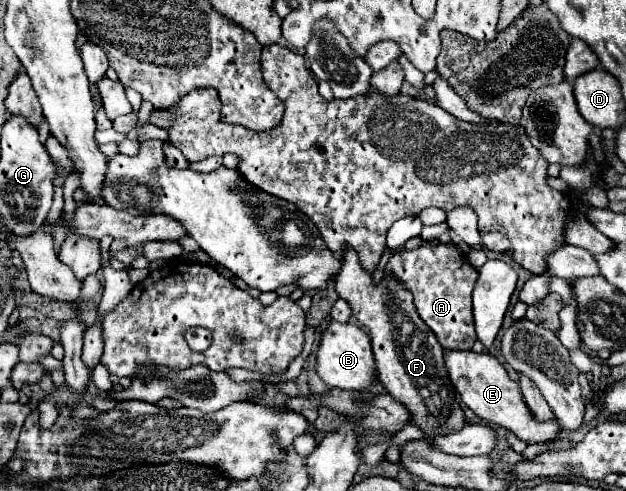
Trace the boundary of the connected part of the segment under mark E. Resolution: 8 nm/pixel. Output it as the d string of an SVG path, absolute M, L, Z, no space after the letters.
M445 351L445 367L449 371L451 383L459 391L463 403L481 419L501 425L513 431L517 437L529 443L539 441L555 441L559 433L557 421L535 421L523 401L519 385L509 379L505 367L489 353L473 353L473 351Z

